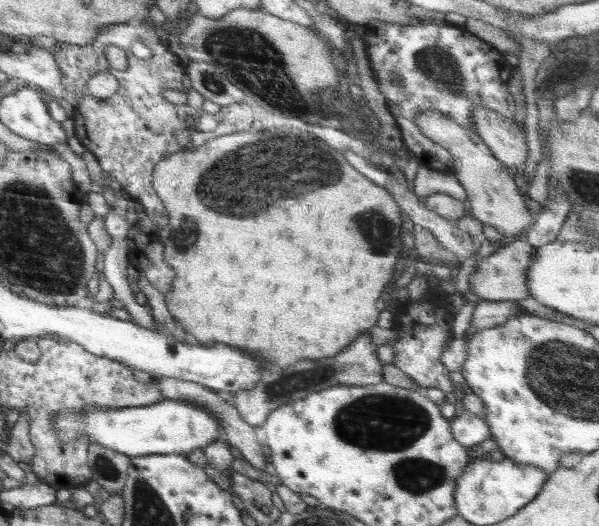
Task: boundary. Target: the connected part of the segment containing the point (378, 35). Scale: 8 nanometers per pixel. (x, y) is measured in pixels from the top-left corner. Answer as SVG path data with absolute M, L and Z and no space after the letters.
M371 20L365 25L363 42L367 52L372 72L377 80L378 90L384 96L390 114L400 127L403 142L409 152L412 152L419 165L431 170L452 173L455 168L455 159L450 151L426 138L416 123L415 116L429 110L440 111L452 118L467 130L474 130L472 110L476 104L498 112L504 118L515 119L516 104L514 97L508 91L512 65L505 59L503 51L495 49L490 43L474 36L468 30L443 24L414 24L399 25L385 23L381 20Z

